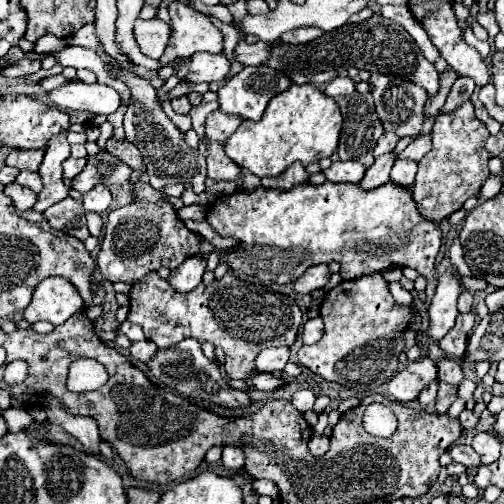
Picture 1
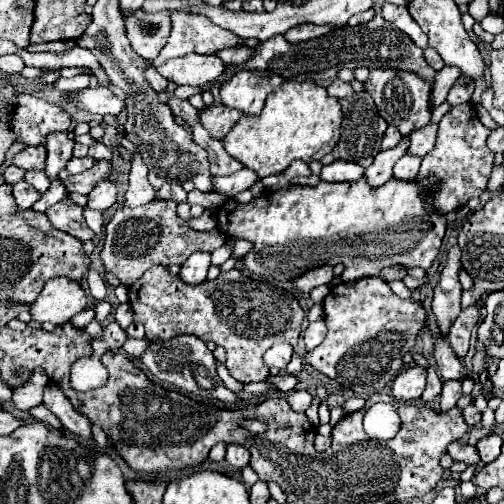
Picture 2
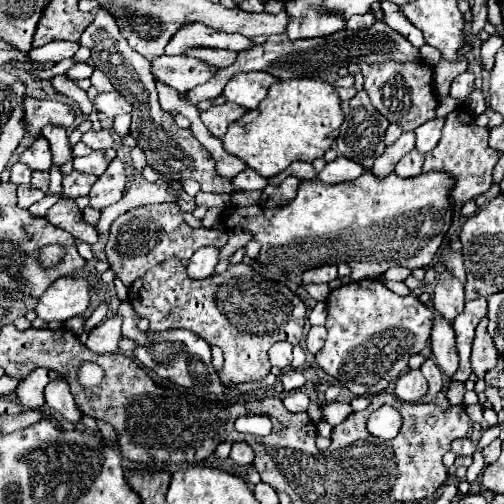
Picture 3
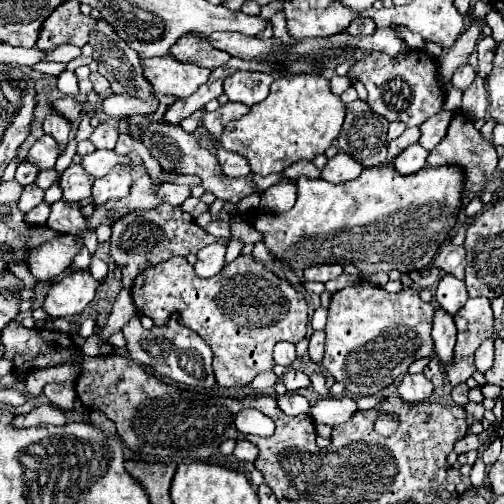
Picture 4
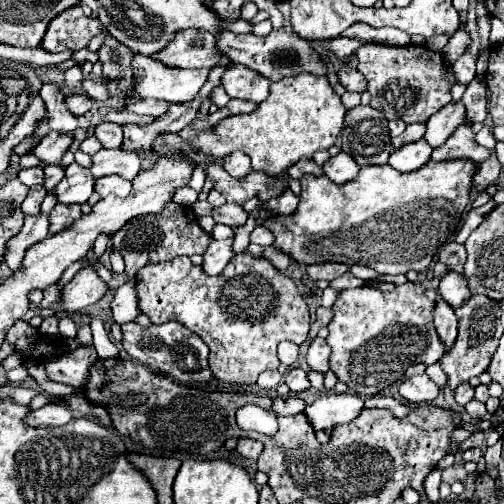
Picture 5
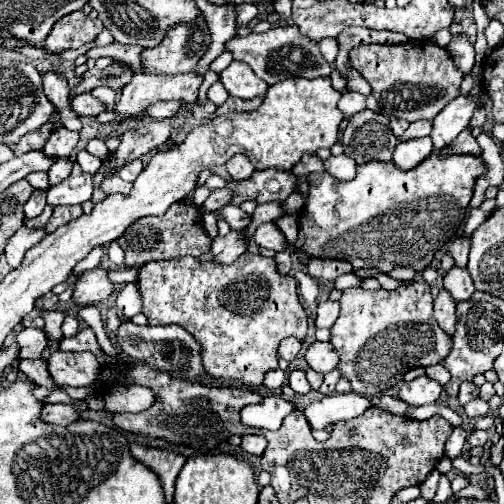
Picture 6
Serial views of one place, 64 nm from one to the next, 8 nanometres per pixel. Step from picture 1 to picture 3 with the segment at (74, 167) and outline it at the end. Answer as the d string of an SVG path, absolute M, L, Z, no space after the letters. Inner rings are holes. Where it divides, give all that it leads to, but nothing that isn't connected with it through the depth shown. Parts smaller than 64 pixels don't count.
M94 150L90 156L84 156L84 158L74 158L74 170L88 172L94 176L102 176L104 170L108 168L108 164L110 162L106 160L104 150Z

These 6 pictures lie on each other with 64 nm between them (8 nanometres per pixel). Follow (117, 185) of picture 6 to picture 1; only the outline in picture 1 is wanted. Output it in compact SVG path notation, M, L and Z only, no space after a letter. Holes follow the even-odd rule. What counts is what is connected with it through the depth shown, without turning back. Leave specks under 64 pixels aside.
M98 184L90 192L84 194L84 210L92 210L92 212L102 214L108 210L110 202L112 202L112 192L104 184Z

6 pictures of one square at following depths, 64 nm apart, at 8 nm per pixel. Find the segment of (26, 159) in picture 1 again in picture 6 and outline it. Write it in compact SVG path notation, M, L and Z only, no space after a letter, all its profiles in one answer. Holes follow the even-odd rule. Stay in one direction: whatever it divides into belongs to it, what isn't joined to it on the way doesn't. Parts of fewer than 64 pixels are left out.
M64 126L56 128L56 132L52 132L48 144L44 146L44 152L48 152L48 156L60 156L60 158L70 158L76 142L78 142L78 132L72 132Z

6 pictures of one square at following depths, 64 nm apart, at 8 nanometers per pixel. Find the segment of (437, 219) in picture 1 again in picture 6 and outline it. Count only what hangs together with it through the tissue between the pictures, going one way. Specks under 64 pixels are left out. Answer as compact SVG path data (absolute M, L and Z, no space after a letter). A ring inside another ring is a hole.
M466 128L466 130L460 132L460 136L452 142L450 152L452 152L452 154L474 154L474 156L480 156L480 154L482 154L482 148L478 146L478 142L476 142L476 138L472 136L470 128Z

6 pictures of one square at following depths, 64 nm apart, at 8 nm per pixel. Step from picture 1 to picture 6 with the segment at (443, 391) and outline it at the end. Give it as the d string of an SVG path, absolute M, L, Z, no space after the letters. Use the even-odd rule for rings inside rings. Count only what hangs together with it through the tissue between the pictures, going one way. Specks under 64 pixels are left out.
M464 382L464 384L460 384L460 392L458 392L458 400L460 400L460 404L464 406L464 404L468 404L470 400L474 400L474 398L478 398L478 386L474 384L474 382Z

